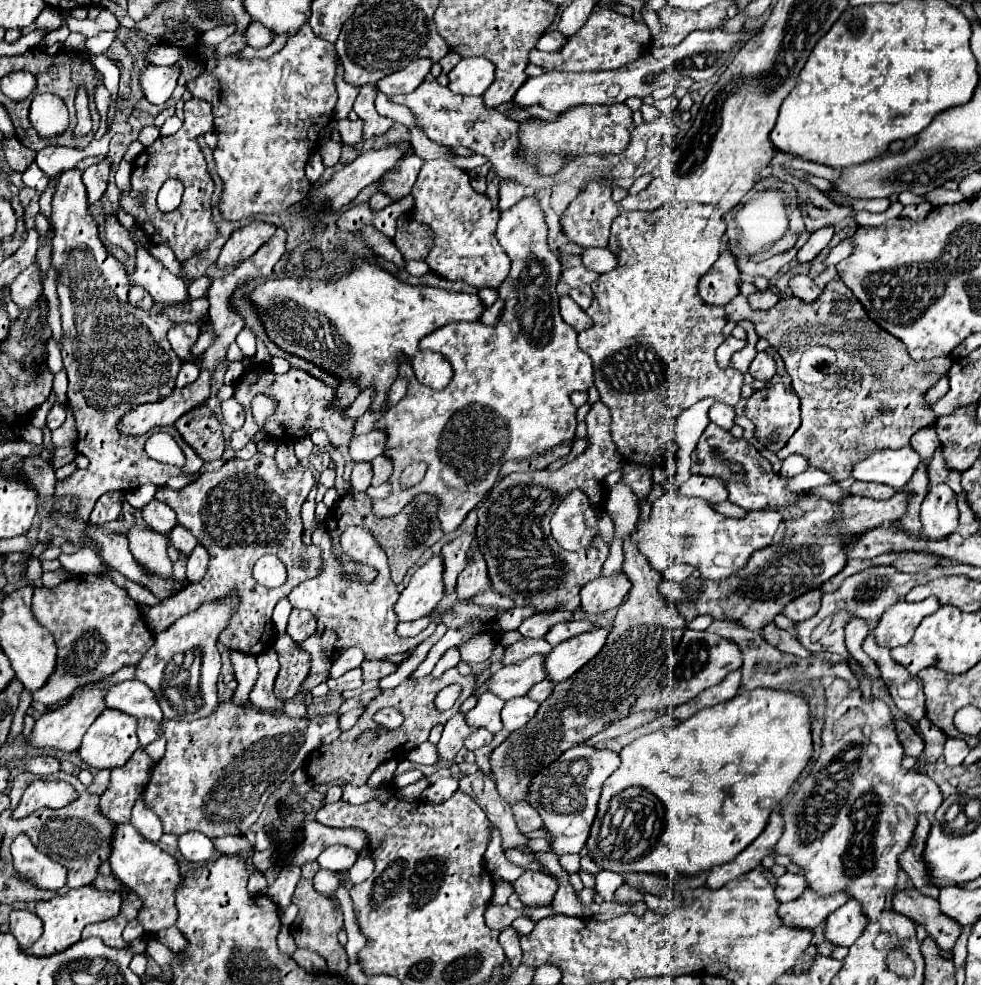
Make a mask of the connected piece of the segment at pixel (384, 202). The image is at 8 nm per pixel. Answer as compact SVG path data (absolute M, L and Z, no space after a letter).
M374 193L374 195L368 199L368 205L375 211L383 209L390 204L392 204L392 199L390 199L388 195L384 195L384 193Z

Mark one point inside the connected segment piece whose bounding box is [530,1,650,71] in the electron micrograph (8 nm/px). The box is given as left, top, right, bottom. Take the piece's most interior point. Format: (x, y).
(609, 40)

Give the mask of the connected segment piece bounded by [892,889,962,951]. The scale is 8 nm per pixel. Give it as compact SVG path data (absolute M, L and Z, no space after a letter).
M918 889L896 891L892 897L892 909L900 915L908 915L916 925L922 925L926 933L936 941L936 945L944 951L950 951L962 931L958 923L940 913L938 901L922 895Z

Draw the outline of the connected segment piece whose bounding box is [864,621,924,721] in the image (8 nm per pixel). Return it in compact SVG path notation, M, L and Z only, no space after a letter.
M872 621L869 624L868 637L864 641L864 651L874 659L874 663L880 669L882 679L886 681L886 687L890 689L890 697L894 699L896 707L912 717L914 721L920 721L924 717L924 691L922 683L916 675L908 675L906 669L898 667L898 663L892 661L890 649L876 645L872 639L872 631L878 624Z

